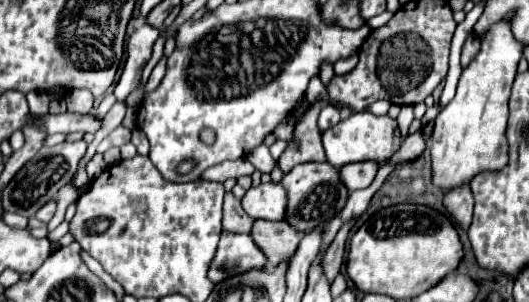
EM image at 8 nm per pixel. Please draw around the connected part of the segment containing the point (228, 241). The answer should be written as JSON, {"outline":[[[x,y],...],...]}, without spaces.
{"outline":[[[223,231],[207,277],[213,283],[219,283],[229,275],[239,275],[241,271],[249,271],[249,267],[263,267],[265,263],[267,257],[247,233]]]}

